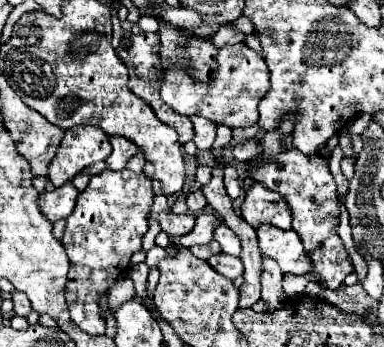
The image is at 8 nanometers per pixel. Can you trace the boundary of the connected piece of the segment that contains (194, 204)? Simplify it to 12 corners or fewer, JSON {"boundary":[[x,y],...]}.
{"boundary":[[200,190],[186,194],[186,204],[192,214],[202,212],[206,198]]}

